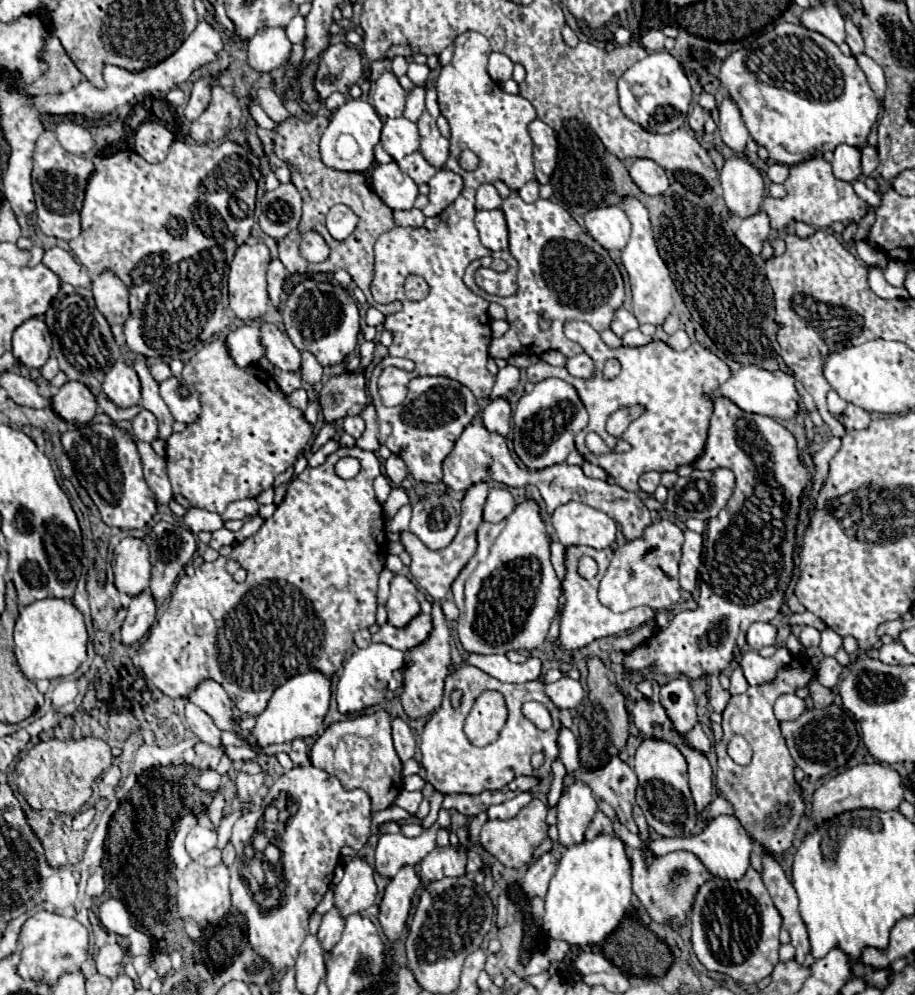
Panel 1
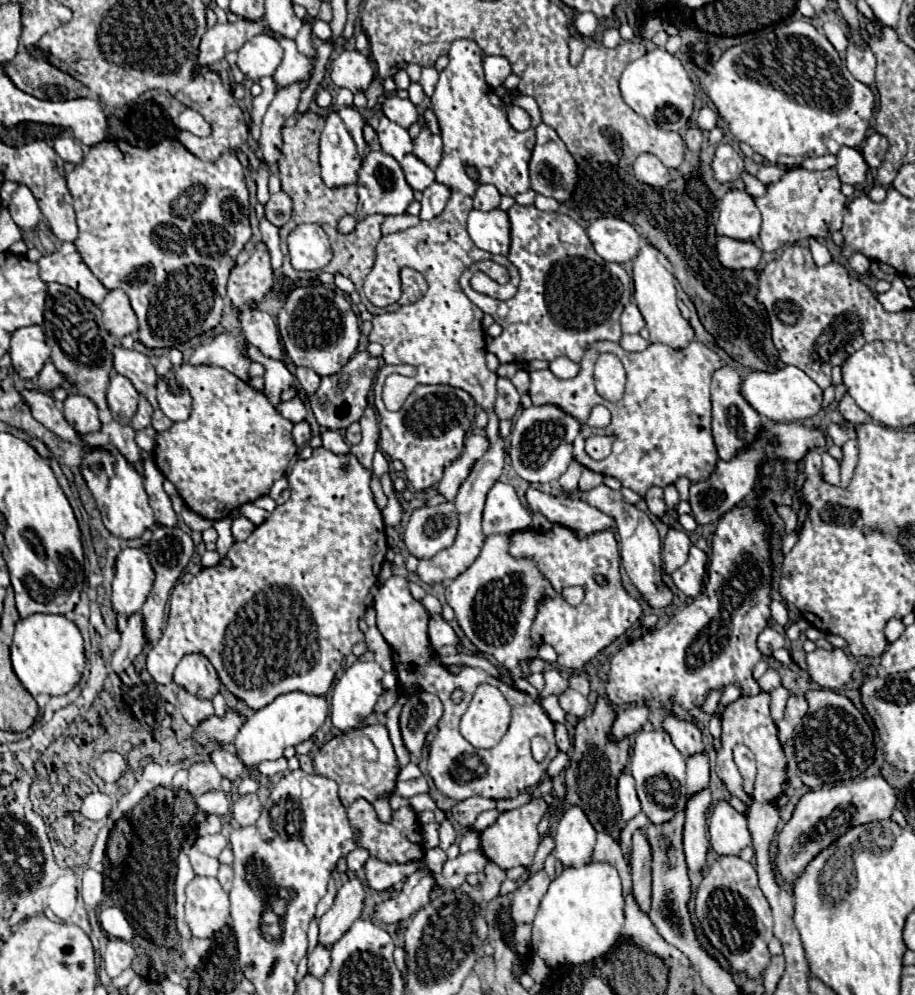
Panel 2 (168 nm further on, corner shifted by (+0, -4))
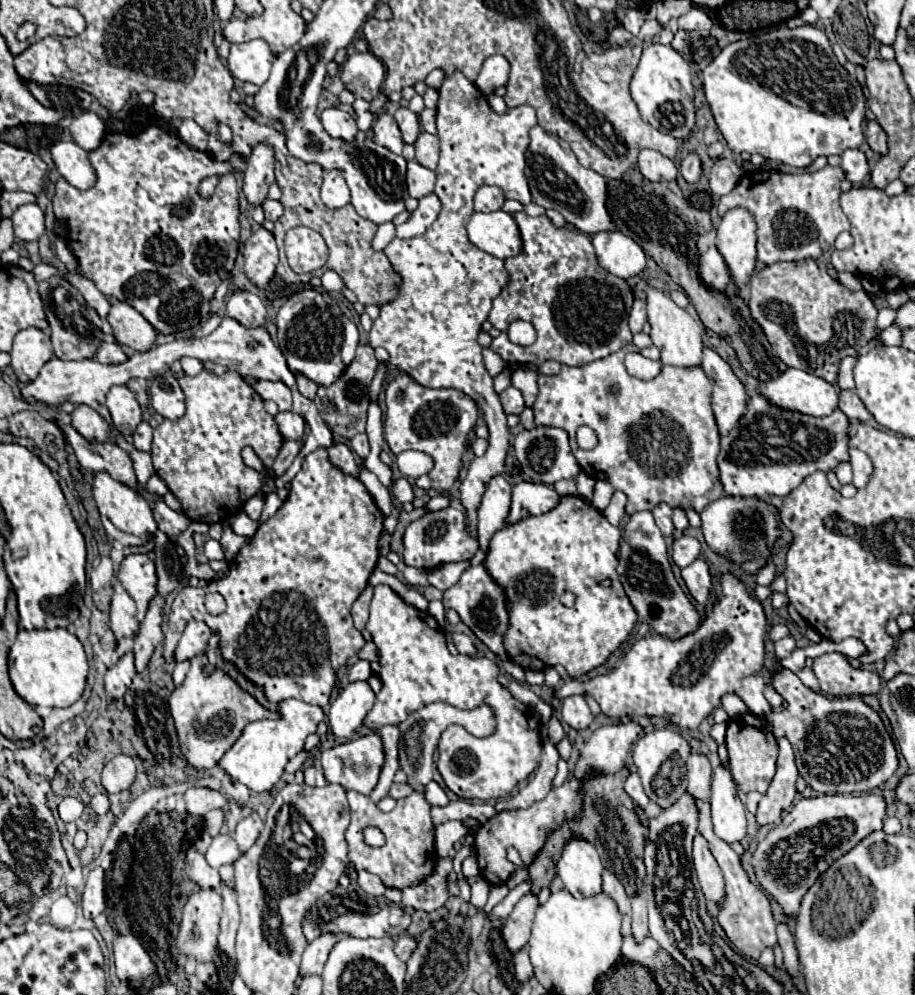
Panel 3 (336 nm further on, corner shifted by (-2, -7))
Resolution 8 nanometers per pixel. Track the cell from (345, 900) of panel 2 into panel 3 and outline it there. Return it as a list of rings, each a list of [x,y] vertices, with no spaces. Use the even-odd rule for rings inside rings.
[[[322,935],[318,939],[314,939],[304,955],[302,955],[302,965],[300,965],[300,977],[308,977],[308,975],[320,975],[324,969],[324,963],[328,959],[330,949],[336,945],[336,941],[340,939],[340,935]]]

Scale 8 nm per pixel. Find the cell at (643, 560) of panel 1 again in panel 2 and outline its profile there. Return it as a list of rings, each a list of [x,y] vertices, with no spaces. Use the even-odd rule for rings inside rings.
[[[668,528],[666,538],[662,542],[662,568],[666,574],[676,572],[686,562],[690,544],[692,542],[684,530]]]

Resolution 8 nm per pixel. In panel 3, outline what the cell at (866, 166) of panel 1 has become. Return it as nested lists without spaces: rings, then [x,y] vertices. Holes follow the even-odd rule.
[[[874,119],[866,121],[866,131],[864,131],[864,135],[866,135],[866,141],[868,141],[868,145],[872,147],[872,151],[876,151],[876,153],[880,153],[880,155],[884,155],[884,153],[888,151],[888,137],[886,137],[884,129],[882,129]]]

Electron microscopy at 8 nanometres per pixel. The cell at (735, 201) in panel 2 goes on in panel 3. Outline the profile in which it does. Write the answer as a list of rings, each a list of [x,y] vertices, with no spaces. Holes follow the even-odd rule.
[[[732,209],[722,217],[716,247],[730,269],[732,285],[742,289],[756,265],[756,223],[746,209]]]

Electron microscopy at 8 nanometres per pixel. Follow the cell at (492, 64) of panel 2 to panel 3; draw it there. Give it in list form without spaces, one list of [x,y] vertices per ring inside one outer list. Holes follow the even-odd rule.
[[[490,55],[490,57],[482,63],[482,69],[480,69],[478,79],[476,79],[476,87],[478,87],[484,95],[490,95],[490,93],[494,93],[498,87],[504,87],[504,85],[506,85],[508,73],[510,73],[510,65],[508,65],[506,57],[502,57],[502,55]]]

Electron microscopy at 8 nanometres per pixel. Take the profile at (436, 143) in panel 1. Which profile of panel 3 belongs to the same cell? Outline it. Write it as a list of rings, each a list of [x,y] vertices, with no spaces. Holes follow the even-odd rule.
[[[420,133],[414,143],[414,149],[416,149],[416,161],[420,165],[424,165],[428,169],[436,169],[438,153],[440,153],[440,143],[438,143],[436,135]]]

